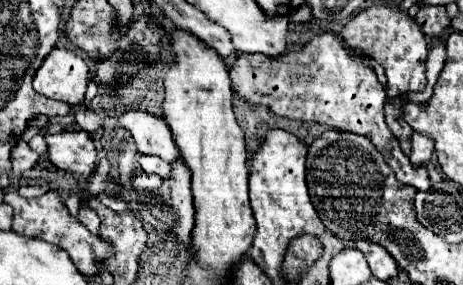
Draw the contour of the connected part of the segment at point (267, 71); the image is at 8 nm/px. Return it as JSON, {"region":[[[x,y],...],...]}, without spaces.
{"region":[[[331,32],[315,36],[309,44],[279,60],[265,60],[261,54],[239,54],[229,74],[233,80],[233,90],[241,100],[253,106],[267,106],[283,118],[325,124],[343,132],[367,136],[383,154],[385,162],[389,162],[401,184],[413,186],[415,190],[429,190],[431,180],[425,166],[411,164],[411,160],[403,154],[399,140],[385,124],[385,88],[371,68],[351,58],[339,36]]]}

